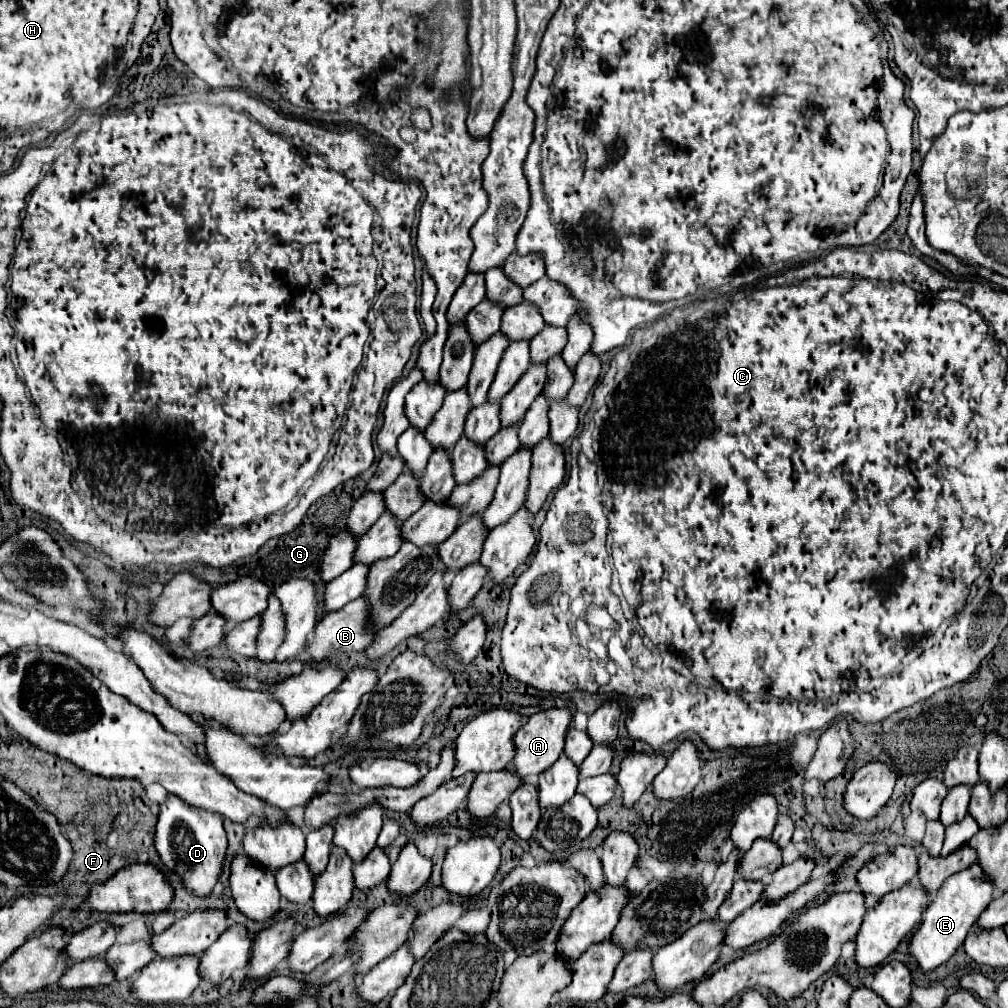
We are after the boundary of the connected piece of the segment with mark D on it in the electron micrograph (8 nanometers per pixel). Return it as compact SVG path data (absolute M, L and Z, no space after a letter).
M167 794L159 810L155 848L165 866L183 876L183 882L191 892L195 892L197 896L207 896L217 884L227 850L223 820L215 812L193 808L191 804L185 804L185 800L177 800L177 796Z

